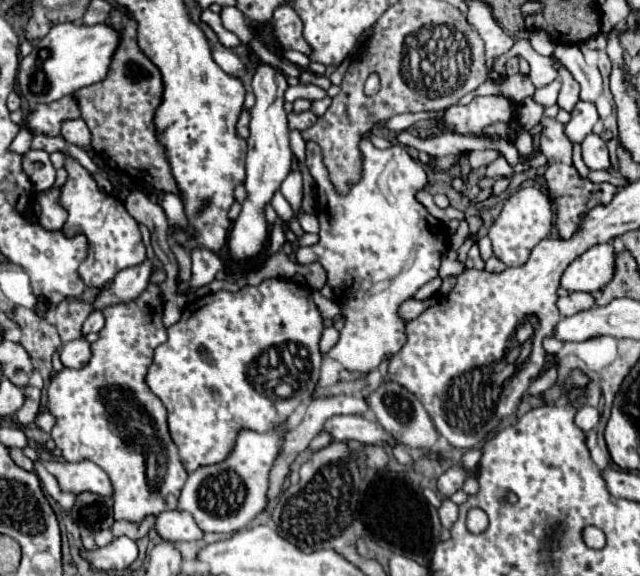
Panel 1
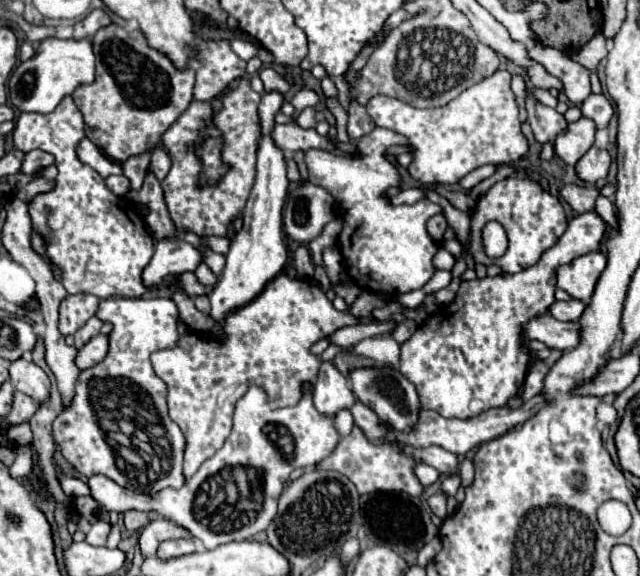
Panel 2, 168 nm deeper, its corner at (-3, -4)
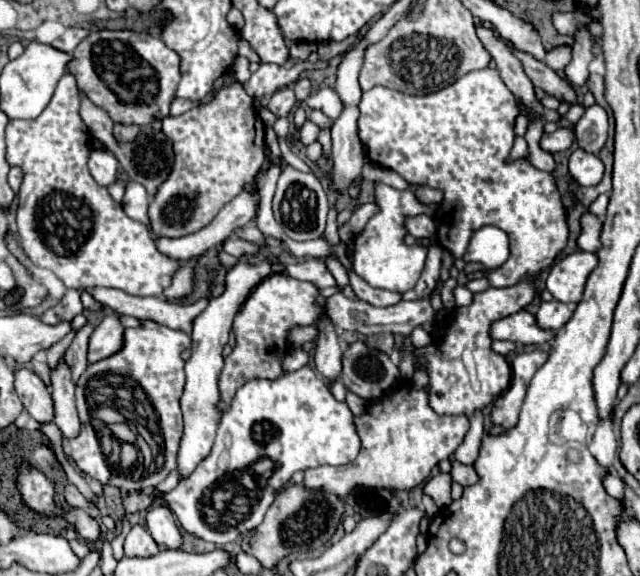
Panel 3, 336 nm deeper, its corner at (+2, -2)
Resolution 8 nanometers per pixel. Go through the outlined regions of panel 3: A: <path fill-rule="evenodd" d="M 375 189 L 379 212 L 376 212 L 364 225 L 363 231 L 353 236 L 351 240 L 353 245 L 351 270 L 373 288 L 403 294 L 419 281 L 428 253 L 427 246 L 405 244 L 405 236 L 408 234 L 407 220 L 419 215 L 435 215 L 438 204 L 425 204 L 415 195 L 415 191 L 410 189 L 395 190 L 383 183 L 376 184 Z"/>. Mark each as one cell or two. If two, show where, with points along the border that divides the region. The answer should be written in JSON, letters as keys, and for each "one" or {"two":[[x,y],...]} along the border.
{"A":"one"}

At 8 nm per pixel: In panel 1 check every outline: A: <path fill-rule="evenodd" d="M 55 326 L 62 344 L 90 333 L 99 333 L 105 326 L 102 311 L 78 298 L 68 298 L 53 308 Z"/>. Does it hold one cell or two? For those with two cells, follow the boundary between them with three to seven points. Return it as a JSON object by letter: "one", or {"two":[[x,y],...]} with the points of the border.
{"A":{"two":[[94,309],[82,323],[81,333],[83,335]]}}

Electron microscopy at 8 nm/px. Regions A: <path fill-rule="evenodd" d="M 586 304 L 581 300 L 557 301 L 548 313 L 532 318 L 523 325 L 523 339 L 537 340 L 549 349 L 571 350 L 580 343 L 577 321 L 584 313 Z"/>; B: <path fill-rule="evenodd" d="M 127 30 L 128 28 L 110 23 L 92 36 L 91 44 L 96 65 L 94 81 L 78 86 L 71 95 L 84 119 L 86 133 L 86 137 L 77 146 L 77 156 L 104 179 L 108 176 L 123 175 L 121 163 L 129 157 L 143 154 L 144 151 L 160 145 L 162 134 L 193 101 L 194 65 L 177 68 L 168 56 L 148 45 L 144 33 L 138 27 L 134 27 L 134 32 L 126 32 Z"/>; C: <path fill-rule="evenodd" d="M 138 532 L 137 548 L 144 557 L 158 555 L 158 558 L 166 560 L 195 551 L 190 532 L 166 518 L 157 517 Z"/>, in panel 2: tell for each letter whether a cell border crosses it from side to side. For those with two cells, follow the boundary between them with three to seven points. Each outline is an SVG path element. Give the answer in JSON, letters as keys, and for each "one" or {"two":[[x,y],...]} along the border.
{"A":{"two":[[548,313],[562,321],[576,322]]},"B":{"two":[[86,137],[93,141],[110,158],[120,163]]},"C":{"two":[[190,539],[165,539],[158,546],[157,554]]}}

